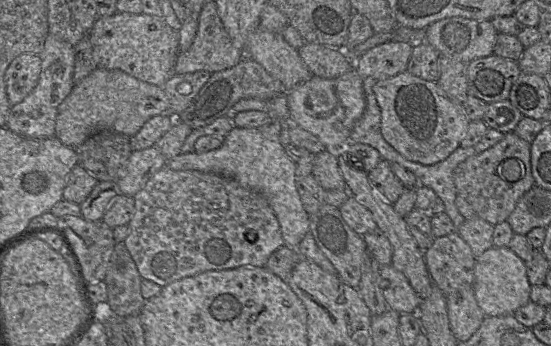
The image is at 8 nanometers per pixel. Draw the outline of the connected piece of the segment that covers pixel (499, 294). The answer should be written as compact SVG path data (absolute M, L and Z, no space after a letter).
M491 247L476 258L474 267L474 294L486 316L513 314L530 302L532 285L527 276L526 262L509 247Z

